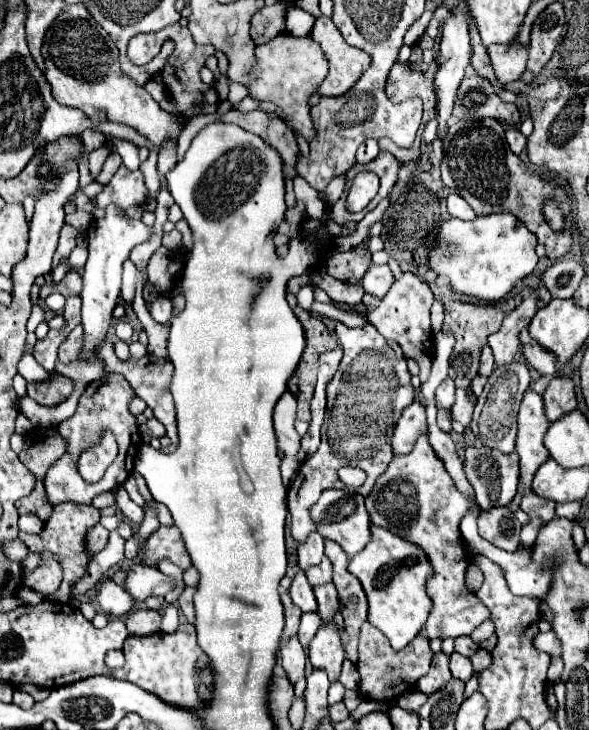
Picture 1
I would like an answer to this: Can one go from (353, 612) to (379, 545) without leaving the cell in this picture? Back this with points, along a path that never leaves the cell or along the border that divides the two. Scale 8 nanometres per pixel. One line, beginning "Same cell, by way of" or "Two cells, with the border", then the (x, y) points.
Two cells, with the border (350, 558), (349, 573), (352, 573), (359, 580), (368, 599), (368, 622)

